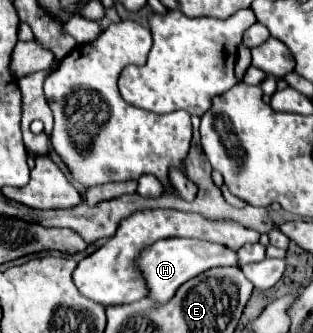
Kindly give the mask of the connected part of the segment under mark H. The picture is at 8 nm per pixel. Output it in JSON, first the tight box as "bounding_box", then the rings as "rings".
{"bounding_box":[134,238,236,304],"rings":[[[164,238],[144,248],[134,260],[134,266],[138,268],[146,284],[146,290],[148,290],[146,296],[158,304],[164,304],[176,294],[176,290],[186,280],[206,272],[208,268],[236,266],[236,252],[222,248],[220,244],[214,244],[214,242],[204,242],[204,240],[194,240],[194,238]]]}

